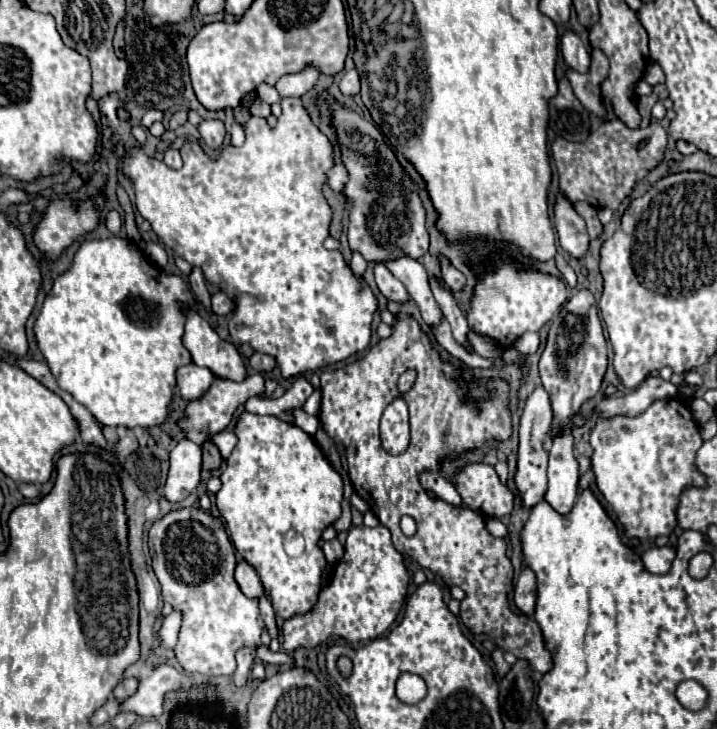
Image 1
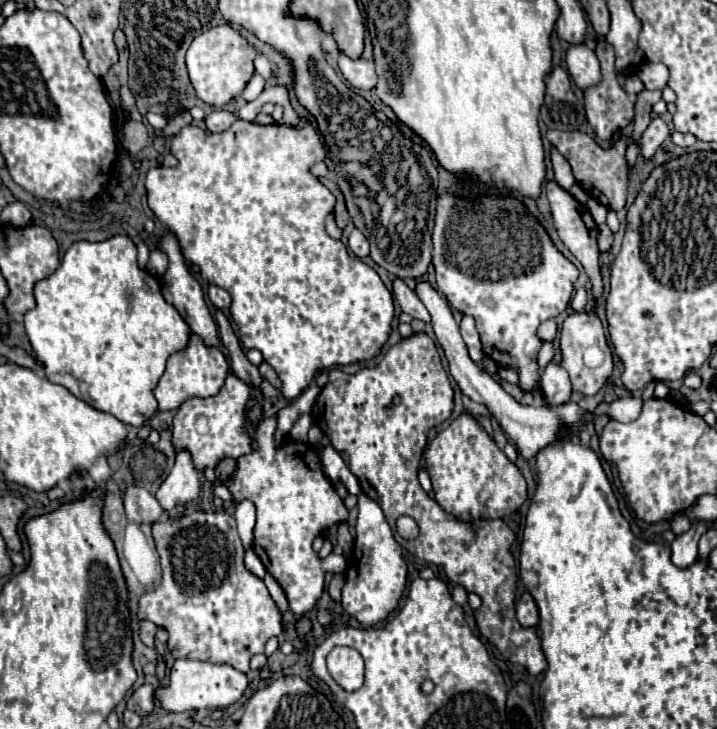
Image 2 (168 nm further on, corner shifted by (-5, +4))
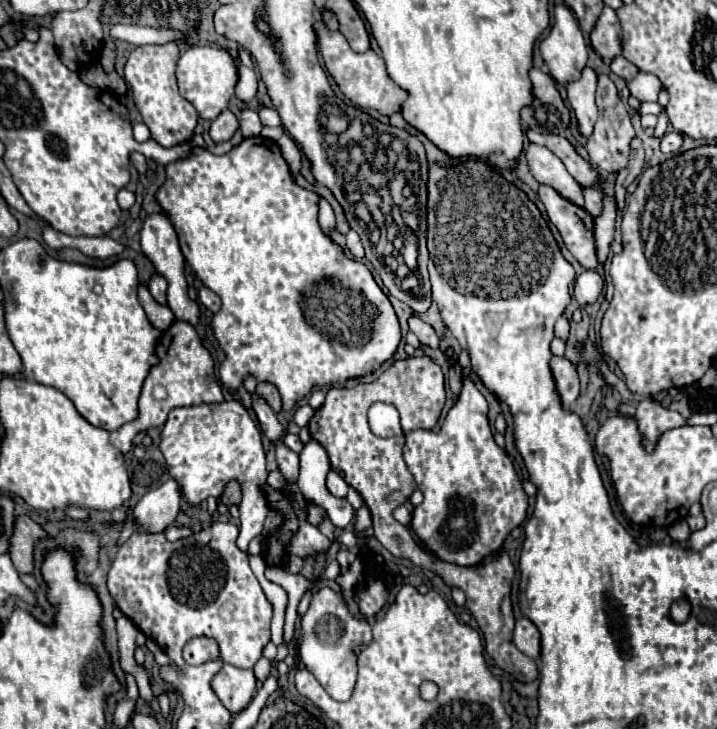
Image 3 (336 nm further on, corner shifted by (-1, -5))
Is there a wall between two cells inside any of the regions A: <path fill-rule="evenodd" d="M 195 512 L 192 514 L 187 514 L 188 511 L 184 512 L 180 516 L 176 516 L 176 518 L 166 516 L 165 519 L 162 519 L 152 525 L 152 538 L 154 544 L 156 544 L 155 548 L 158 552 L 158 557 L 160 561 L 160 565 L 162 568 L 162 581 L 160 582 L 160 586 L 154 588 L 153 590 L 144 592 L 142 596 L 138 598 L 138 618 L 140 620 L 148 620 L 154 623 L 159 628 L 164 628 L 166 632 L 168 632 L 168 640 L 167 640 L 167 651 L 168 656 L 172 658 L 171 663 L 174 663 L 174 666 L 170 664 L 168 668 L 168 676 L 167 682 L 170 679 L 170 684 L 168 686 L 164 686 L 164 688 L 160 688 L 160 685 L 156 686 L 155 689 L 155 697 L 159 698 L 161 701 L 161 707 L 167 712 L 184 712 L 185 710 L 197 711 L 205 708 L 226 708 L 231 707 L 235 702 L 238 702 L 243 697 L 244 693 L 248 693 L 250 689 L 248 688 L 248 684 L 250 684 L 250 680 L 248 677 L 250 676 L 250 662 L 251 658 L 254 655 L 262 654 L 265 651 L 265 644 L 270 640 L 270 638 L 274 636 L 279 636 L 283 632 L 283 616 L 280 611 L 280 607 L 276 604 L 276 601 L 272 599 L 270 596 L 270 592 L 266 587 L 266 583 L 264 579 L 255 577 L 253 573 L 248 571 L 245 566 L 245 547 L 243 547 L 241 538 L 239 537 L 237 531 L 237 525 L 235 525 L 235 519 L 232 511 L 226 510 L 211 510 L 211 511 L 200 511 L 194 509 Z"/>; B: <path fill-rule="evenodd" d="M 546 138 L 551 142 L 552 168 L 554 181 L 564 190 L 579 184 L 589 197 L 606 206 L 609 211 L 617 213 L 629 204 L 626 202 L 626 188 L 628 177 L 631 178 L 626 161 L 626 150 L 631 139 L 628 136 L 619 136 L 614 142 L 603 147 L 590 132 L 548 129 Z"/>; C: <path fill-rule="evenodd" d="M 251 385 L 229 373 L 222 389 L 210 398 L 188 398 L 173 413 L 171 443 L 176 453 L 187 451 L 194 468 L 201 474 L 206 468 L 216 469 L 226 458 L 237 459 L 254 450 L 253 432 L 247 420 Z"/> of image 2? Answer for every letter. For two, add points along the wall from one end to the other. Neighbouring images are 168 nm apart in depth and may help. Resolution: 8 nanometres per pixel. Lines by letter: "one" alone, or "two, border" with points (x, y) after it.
A: two, border (172, 659), (187, 657), (190, 659), (212, 661), (214, 663), (226, 663), (249, 674)
B: two, border (552, 146), (569, 163), (574, 180), (577, 183)
C: one

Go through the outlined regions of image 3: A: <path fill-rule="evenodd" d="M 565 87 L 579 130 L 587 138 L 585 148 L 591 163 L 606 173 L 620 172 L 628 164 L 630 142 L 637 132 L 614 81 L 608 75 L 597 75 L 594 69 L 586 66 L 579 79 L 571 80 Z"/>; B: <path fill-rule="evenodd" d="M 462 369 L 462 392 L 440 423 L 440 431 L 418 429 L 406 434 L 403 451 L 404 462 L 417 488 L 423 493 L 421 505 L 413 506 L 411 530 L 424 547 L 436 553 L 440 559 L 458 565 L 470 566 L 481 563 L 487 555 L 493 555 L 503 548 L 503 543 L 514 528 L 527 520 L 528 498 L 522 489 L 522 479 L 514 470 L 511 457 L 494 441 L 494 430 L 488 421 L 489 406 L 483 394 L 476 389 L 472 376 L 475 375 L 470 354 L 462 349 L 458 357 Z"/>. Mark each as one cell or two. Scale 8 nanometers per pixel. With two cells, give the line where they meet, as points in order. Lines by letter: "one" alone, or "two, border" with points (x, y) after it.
A: two, border (597, 75), (596, 89), (594, 91), (594, 103), (597, 114), (592, 130), (587, 137)
B: one

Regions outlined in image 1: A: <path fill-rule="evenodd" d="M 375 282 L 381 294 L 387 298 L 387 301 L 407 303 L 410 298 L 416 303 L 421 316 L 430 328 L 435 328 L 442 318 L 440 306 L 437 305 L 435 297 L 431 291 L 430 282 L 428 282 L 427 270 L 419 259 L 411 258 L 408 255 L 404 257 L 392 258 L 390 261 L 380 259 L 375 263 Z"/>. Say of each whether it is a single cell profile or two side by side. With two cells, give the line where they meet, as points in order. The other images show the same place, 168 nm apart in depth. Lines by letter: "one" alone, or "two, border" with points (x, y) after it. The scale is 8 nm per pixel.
A: two, border (384, 260), (383, 262), (386, 267), (404, 285), (410, 297)

